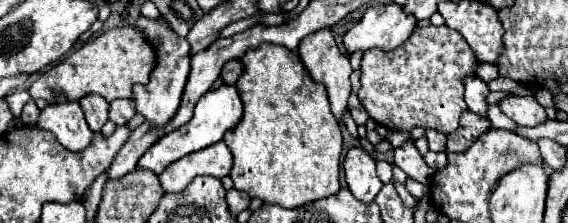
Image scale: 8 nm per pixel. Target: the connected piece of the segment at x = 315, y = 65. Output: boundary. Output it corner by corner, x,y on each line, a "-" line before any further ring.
320,29
318,33
310,33
310,37
304,37
302,43
298,45
298,55
300,55
304,67
314,77
314,81
320,81
320,83
326,85
332,113
340,121
344,111
346,111
346,101
348,101
348,95
350,95
350,79
348,77
352,73
352,65
350,65
348,57
344,53
340,53
340,49
338,49
338,45
332,37
332,31
330,29

